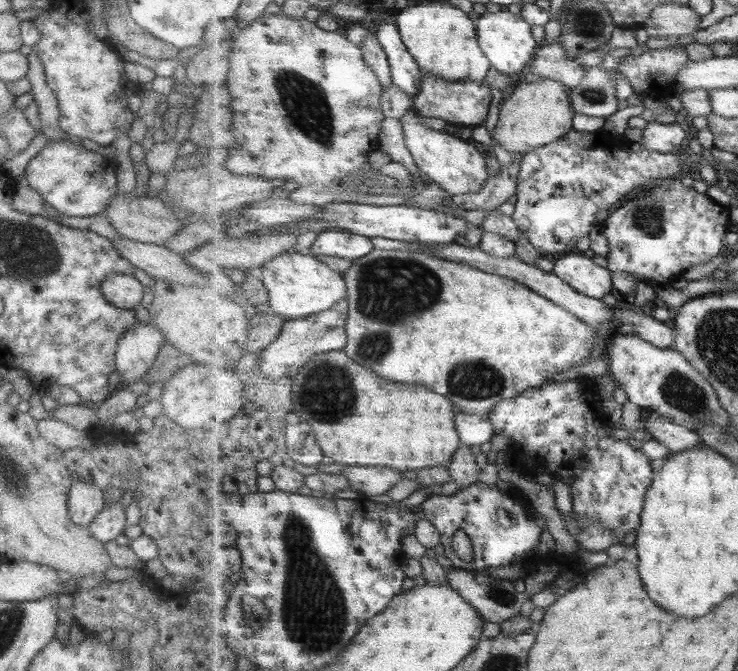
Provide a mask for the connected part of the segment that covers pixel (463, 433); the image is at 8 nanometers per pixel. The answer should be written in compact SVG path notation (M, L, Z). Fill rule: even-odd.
M457 413L457 429L463 444L470 446L488 444L497 434L490 416L479 414Z

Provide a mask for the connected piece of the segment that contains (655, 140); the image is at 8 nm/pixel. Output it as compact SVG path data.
M651 120L645 129L645 134L640 142L650 150L658 150L669 154L682 149L688 138L688 132L678 123L658 123Z

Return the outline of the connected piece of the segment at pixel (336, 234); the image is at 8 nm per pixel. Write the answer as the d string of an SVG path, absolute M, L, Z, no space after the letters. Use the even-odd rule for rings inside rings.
M324 231L318 234L310 254L339 256L350 260L362 258L374 250L370 237L350 231Z

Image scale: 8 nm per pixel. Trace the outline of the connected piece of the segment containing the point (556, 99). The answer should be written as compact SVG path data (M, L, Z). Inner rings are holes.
M543 77L540 81L522 81L500 108L499 121L490 132L492 138L510 153L529 153L552 144L575 129L575 110L571 89L560 80Z

